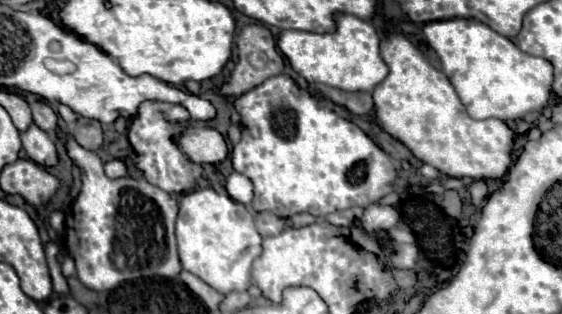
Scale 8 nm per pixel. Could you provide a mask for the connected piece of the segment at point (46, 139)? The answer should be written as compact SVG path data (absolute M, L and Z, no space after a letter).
M32 124L24 134L22 134L22 146L28 154L30 160L34 160L40 166L56 166L58 164L58 152L52 142L52 138L40 130L36 124Z

